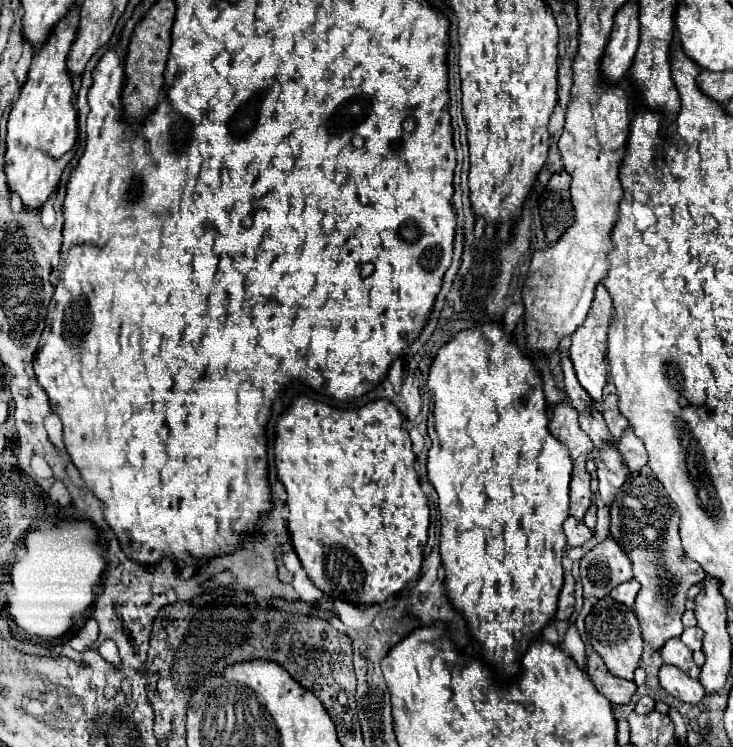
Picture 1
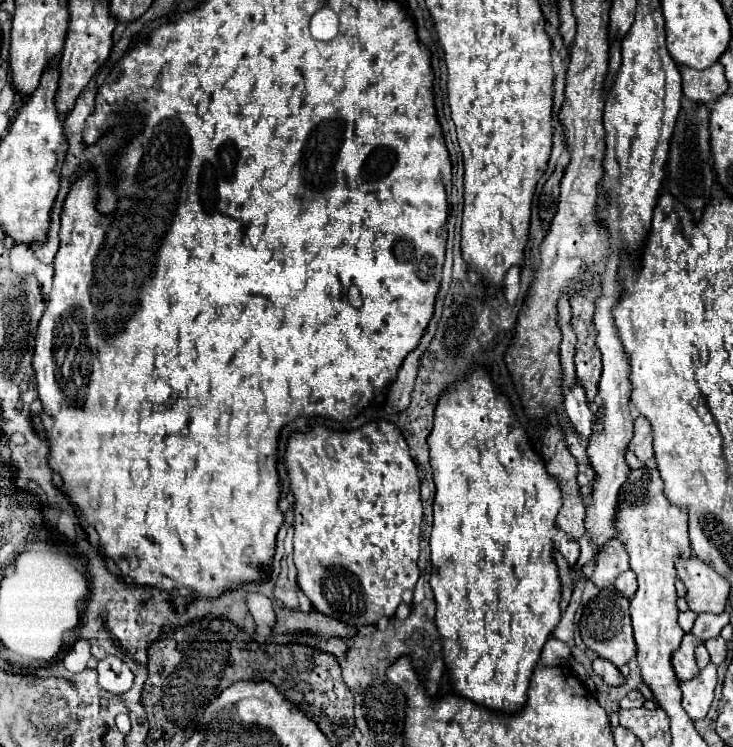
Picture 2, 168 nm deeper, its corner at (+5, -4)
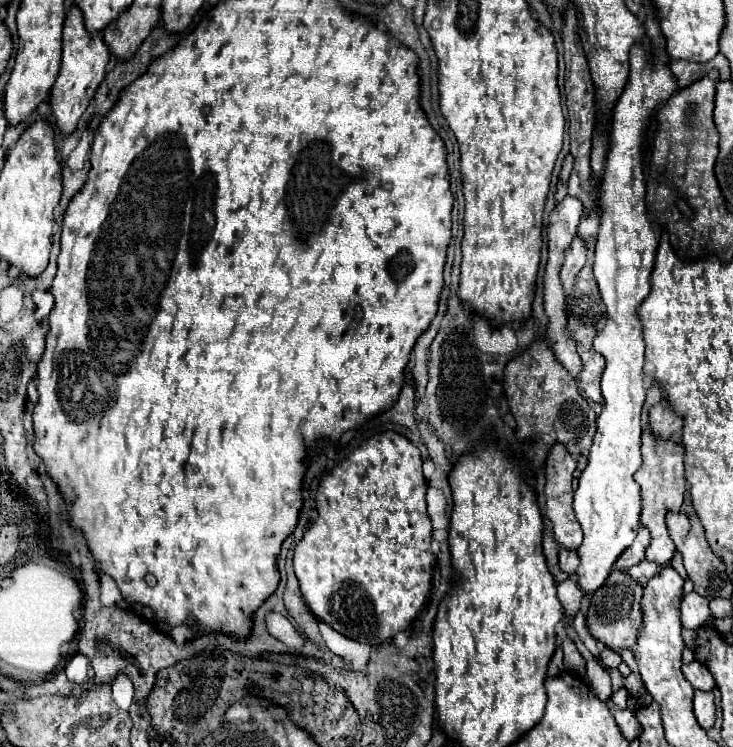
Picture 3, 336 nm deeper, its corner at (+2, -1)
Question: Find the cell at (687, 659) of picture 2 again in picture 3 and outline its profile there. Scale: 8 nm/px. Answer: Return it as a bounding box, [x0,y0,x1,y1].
[682,662,716,692]

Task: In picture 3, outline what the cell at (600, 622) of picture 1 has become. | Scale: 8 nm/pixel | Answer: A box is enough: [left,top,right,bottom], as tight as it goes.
[588,568,642,650]

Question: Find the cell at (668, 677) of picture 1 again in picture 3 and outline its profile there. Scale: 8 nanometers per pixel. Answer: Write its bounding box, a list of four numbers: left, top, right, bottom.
[694,692,716,730]

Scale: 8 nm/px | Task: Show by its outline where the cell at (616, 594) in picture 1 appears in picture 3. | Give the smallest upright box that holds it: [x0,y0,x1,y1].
[628,560,658,584]

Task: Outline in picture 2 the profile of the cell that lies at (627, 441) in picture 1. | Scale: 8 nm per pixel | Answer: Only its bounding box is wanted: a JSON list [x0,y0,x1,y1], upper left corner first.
[627,417,653,461]

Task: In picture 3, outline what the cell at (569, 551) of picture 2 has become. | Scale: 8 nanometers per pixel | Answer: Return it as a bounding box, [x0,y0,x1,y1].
[560,548,578,576]

